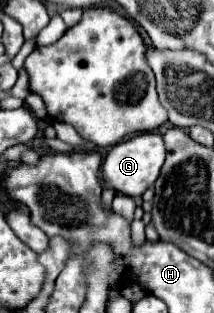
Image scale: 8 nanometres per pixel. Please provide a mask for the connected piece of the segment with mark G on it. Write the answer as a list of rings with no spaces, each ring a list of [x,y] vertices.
[[[156,132],[136,134],[130,140],[116,144],[108,152],[108,156],[104,158],[104,164],[102,164],[102,174],[104,174],[104,180],[110,186],[114,186],[116,192],[136,198],[136,196],[142,196],[144,190],[156,182],[160,168],[164,164],[164,158],[166,158],[166,148],[164,148],[164,138],[160,134],[156,134]]]

